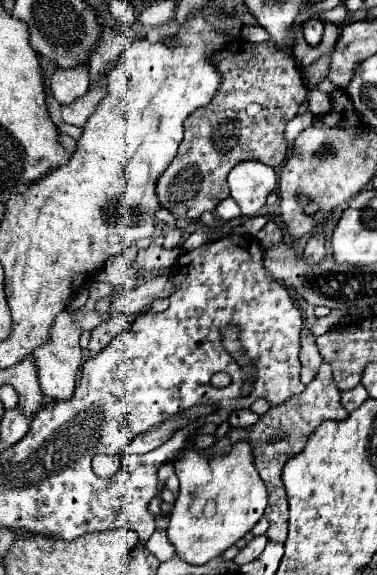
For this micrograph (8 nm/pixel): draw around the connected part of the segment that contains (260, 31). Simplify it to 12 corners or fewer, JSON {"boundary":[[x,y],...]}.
{"boundary":[[243,25],[241,37],[251,43],[270,39],[258,25]]}

